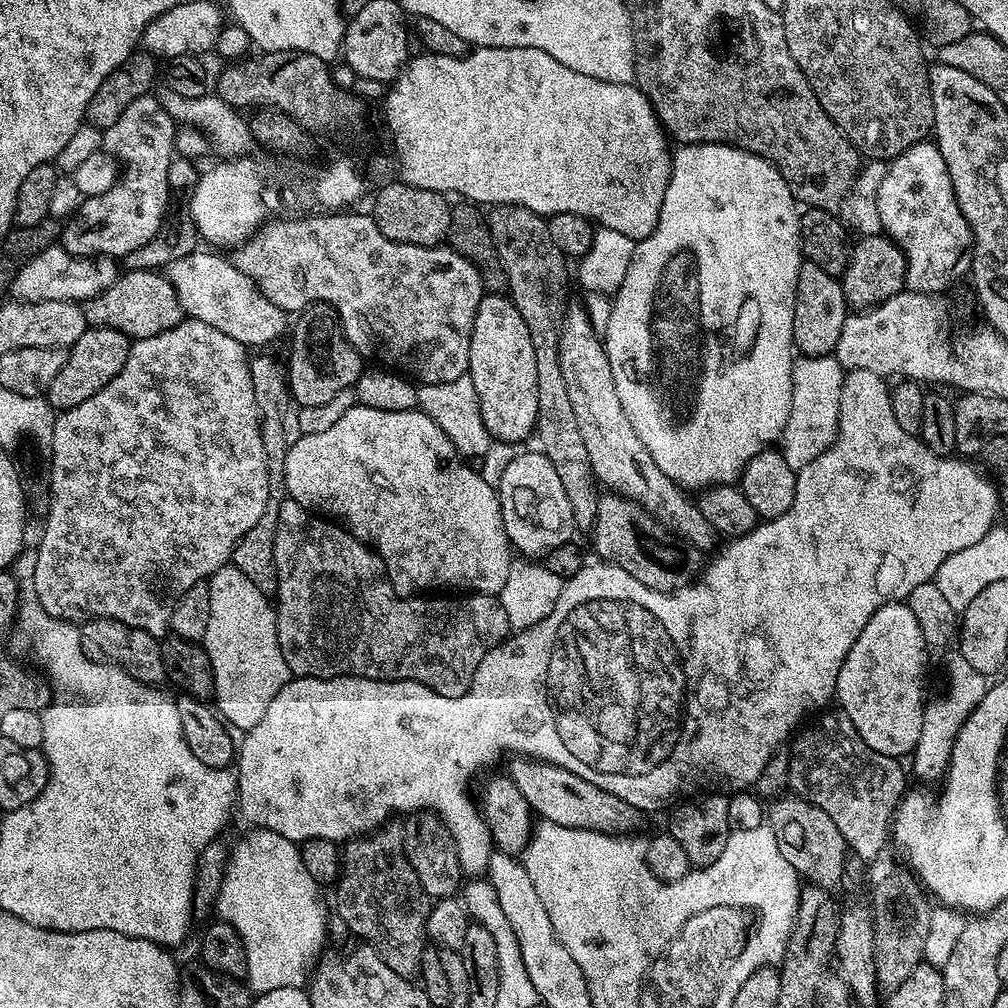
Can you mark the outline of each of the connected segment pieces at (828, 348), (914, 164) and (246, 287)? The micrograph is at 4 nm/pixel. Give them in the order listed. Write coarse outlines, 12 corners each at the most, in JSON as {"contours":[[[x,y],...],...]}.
{"contours":[[[814,262],[798,270],[797,353],[836,351],[850,305],[839,279]],[[910,146],[878,186],[909,292],[972,270],[972,227],[946,158]],[[227,255],[167,265],[185,317],[272,344],[286,314]]]}

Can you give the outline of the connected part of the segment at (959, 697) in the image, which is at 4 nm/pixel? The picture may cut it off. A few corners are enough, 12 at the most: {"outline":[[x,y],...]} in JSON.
{"outline":[[959,652],[949,689],[925,707],[915,774],[941,777],[957,734],[988,689]]}

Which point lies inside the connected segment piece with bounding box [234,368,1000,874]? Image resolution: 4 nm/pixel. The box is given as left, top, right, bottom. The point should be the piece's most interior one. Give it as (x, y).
(647, 694)

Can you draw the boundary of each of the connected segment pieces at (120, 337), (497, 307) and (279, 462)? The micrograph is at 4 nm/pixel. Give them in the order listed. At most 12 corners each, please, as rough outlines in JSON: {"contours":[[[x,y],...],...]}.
{"contours":[[[91,326],[48,385],[57,410],[73,408],[120,373],[130,337]],[[504,294],[478,302],[467,383],[493,439],[533,435],[530,330]],[[253,355],[248,369],[266,450],[268,505],[231,563],[275,593],[276,523],[286,498],[289,399],[285,365]]]}

